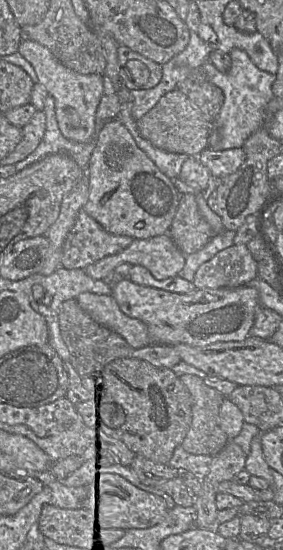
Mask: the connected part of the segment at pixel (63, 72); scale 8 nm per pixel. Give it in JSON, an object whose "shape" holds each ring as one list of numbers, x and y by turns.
{"shape":[[21,40,18,53,32,65,38,83,54,98,56,120,62,135,73,142,94,142,98,131,95,115,103,94,104,75,79,74,64,66,47,47,32,40]]}

